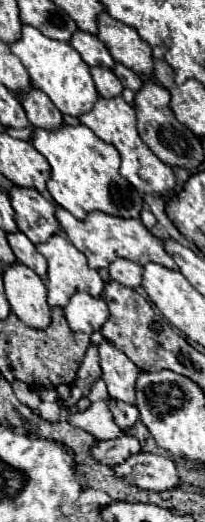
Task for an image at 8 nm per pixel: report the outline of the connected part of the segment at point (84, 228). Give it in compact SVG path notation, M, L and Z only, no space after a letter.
M55 204L55 218L59 220L61 230L65 232L65 236L73 242L73 246L77 250L81 250L87 260L89 266L93 270L99 268L107 268L111 262L115 262L117 258L127 258L131 262L137 262L141 266L149 264L149 262L157 262L165 268L173 268L177 270L177 264L173 262L173 258L163 250L161 242L139 222L139 220L125 220L125 218L117 218L117 216L109 216L103 212L91 212L85 222L77 220L73 214L69 214L65 208Z

